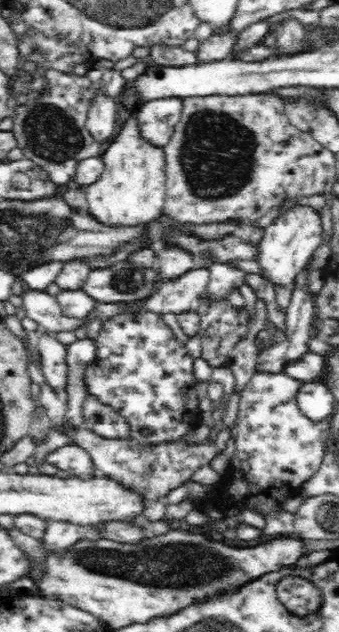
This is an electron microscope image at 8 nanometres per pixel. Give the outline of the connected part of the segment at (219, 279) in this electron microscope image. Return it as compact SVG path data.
M213 262L210 266L210 277L205 285L205 290L202 292L200 298L197 298L195 306L201 304L203 300L217 300L227 299L234 290L244 284L243 270L231 265L230 263Z

